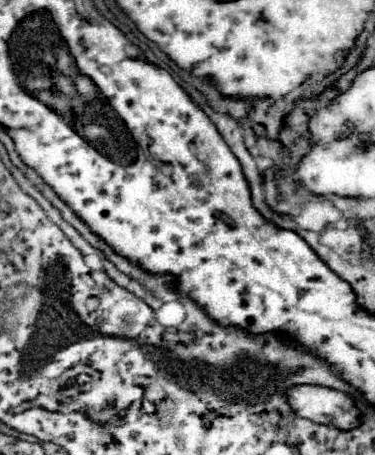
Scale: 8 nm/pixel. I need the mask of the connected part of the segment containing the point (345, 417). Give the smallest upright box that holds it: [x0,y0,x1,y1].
[286,385,358,429]

